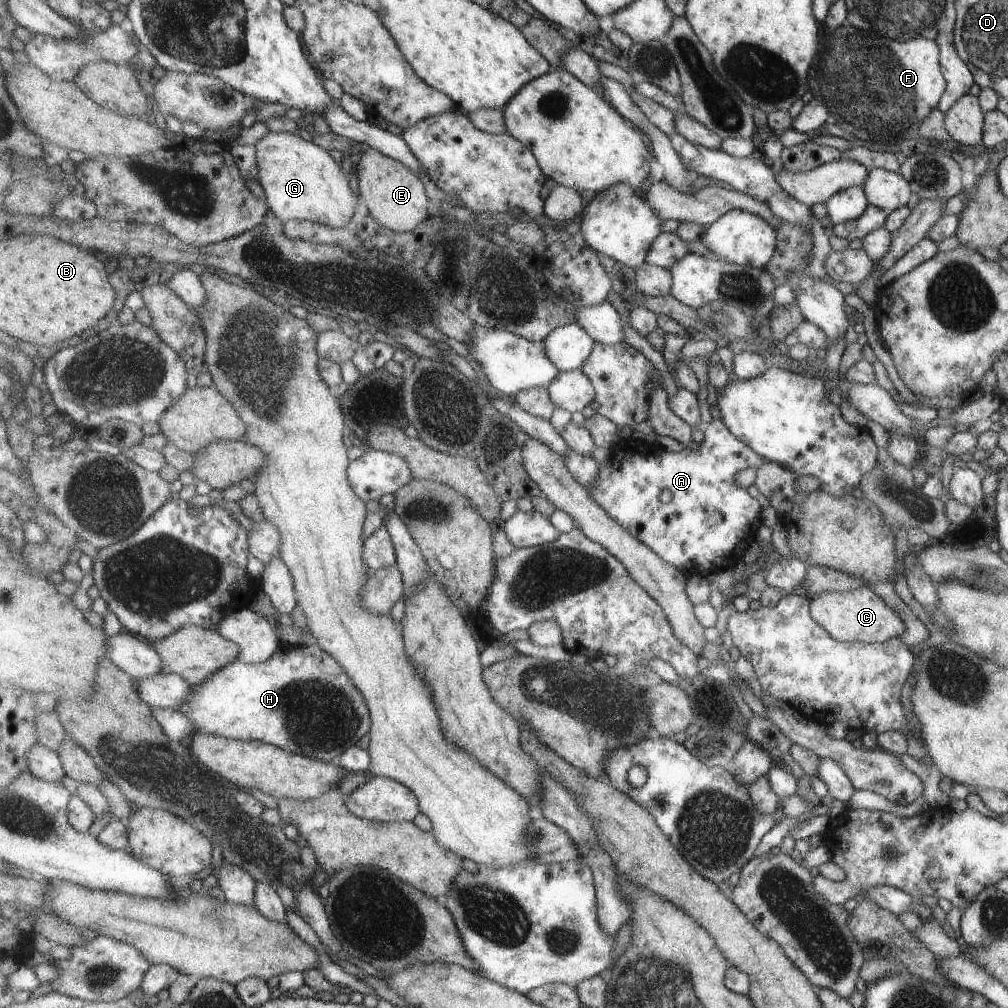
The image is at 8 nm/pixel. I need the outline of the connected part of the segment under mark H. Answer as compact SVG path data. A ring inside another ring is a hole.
M281 642L269 660L244 663L237 659L209 675L205 684L193 688L190 702L185 701L177 710L195 725L193 737L217 735L238 741L261 741L296 755L331 763L337 762L348 748L357 745L372 727L372 713L363 693L336 657L319 644Z

